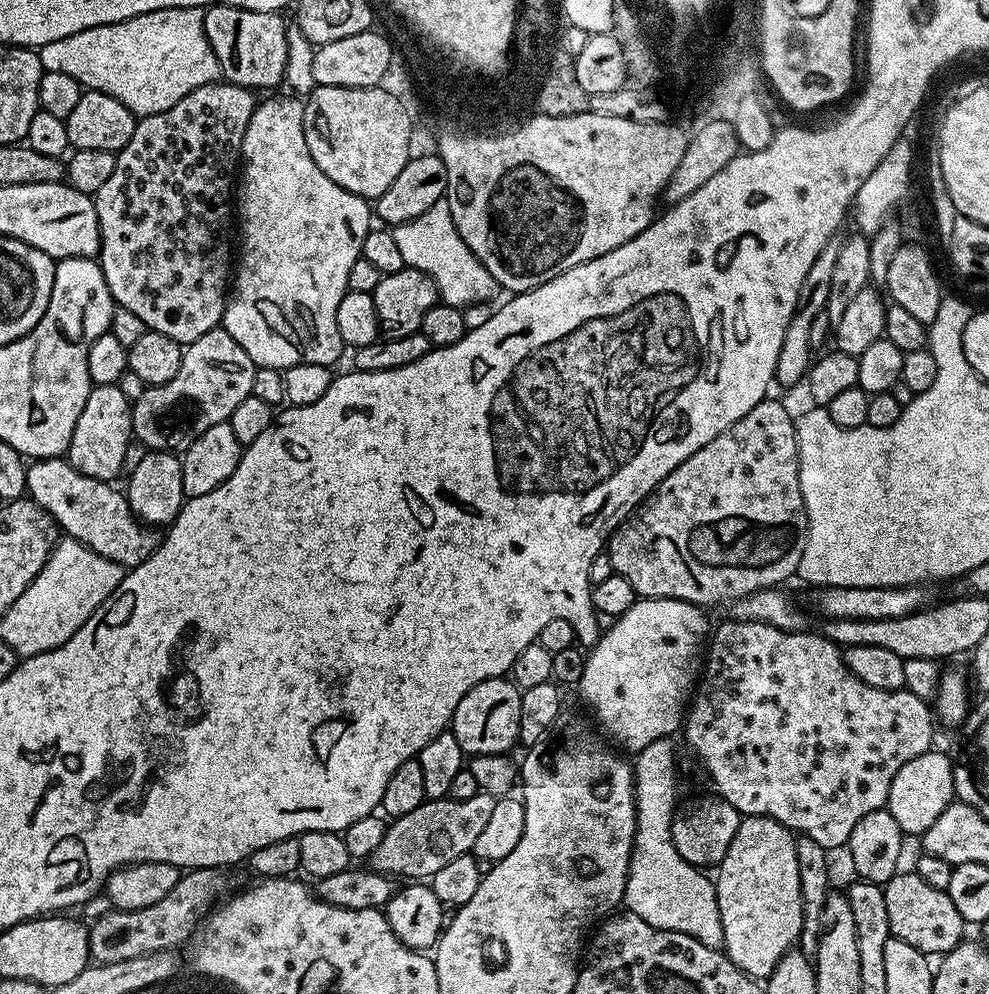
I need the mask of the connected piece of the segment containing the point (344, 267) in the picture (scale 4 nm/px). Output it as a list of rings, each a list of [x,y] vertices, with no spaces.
[[[272,94],[269,100],[261,99],[257,103],[254,114],[250,118],[250,126],[246,126],[246,134],[244,141],[240,147],[242,157],[242,171],[238,176],[238,255],[234,260],[234,275],[230,280],[230,291],[224,301],[224,318],[222,326],[230,334],[230,338],[234,338],[234,342],[238,342],[238,346],[242,346],[242,350],[246,350],[246,354],[250,354],[250,358],[256,364],[257,368],[279,368],[287,370],[298,366],[299,364],[326,364],[335,365],[335,360],[339,358],[343,352],[346,352],[346,346],[342,342],[342,334],[338,334],[338,302],[342,302],[344,293],[348,291],[348,279],[350,278],[350,266],[354,266],[356,260],[361,259],[360,251],[362,250],[362,242],[366,238],[366,234],[370,230],[370,225],[374,220],[374,212],[370,207],[369,201],[358,194],[350,194],[350,190],[342,190],[342,186],[338,186],[338,182],[330,182],[330,178],[326,178],[326,174],[322,174],[322,170],[318,170],[318,162],[314,162],[314,158],[310,158],[310,150],[306,146],[306,134],[304,133],[304,100],[299,95],[287,94],[288,96],[276,96],[280,94]]]

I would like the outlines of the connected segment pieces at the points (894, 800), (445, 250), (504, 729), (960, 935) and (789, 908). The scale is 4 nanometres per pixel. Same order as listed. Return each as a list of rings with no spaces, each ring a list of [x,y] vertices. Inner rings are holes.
[[[929,750],[918,754],[918,758],[910,758],[910,762],[906,762],[906,766],[894,774],[894,782],[890,782],[886,811],[892,815],[894,822],[898,822],[905,834],[922,834],[934,826],[938,814],[942,814],[942,810],[946,810],[946,806],[953,803],[956,796],[952,773],[953,757],[936,751]]]
[[[447,199],[439,200],[418,218],[397,225],[393,232],[405,265],[431,277],[443,303],[463,309],[472,304],[487,303],[498,292],[496,279],[458,234]]]
[[[493,678],[478,682],[458,702],[452,715],[450,730],[454,738],[458,738],[458,746],[469,757],[482,754],[511,753],[519,738],[519,704],[521,689],[517,688],[511,679],[499,680]]]
[[[915,870],[904,871],[897,871],[896,875],[883,885],[886,918],[890,922],[891,935],[902,938],[902,942],[910,942],[914,950],[932,958],[954,950],[966,936],[962,914],[958,914],[945,889],[930,886],[930,882],[922,882],[922,878]]]
[[[745,816],[741,819],[738,830],[734,834],[734,842],[730,842],[730,850],[722,858],[718,866],[720,877],[715,877],[716,901],[718,910],[722,918],[722,930],[724,931],[723,951],[734,961],[734,963],[753,978],[767,978],[774,970],[774,966],[788,951],[799,941],[802,930],[802,898],[800,897],[800,887],[798,886],[798,858],[794,854],[796,841],[793,833],[789,829],[783,828],[776,820],[771,820],[769,816]]]

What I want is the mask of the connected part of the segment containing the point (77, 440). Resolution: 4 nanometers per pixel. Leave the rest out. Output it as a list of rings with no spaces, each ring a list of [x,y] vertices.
[[[97,384],[93,387],[90,398],[86,398],[86,406],[82,406],[82,414],[78,414],[78,426],[74,426],[74,434],[70,438],[66,459],[84,476],[112,482],[115,481],[114,478],[119,472],[125,471],[126,450],[133,440],[132,405],[126,398],[126,394],[122,394],[119,384]]]

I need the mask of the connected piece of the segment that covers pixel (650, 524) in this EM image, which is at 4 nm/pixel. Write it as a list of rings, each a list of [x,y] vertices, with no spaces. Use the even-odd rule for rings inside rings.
[[[766,398],[750,414],[742,414],[738,422],[734,422],[722,434],[710,438],[706,446],[694,450],[686,462],[682,462],[658,486],[652,493],[617,526],[615,532],[608,538],[606,551],[612,571],[617,576],[624,576],[634,586],[637,597],[661,600],[685,600],[687,604],[697,606],[709,606],[708,604],[724,604],[735,602],[744,596],[754,594],[760,588],[775,588],[783,585],[783,580],[793,579],[796,576],[796,567],[802,558],[802,550],[806,550],[806,538],[808,537],[808,515],[804,509],[802,498],[802,486],[800,485],[800,451],[798,450],[798,438],[796,437],[796,420],[788,413],[784,404],[779,404],[773,398]]]

